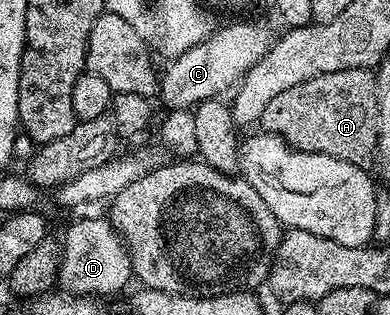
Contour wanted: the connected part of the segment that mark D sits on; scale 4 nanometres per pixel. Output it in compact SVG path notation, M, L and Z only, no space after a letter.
M110 219L75 220L68 226L67 233L61 236L57 279L58 287L64 293L92 298L115 296L132 280L131 255Z

